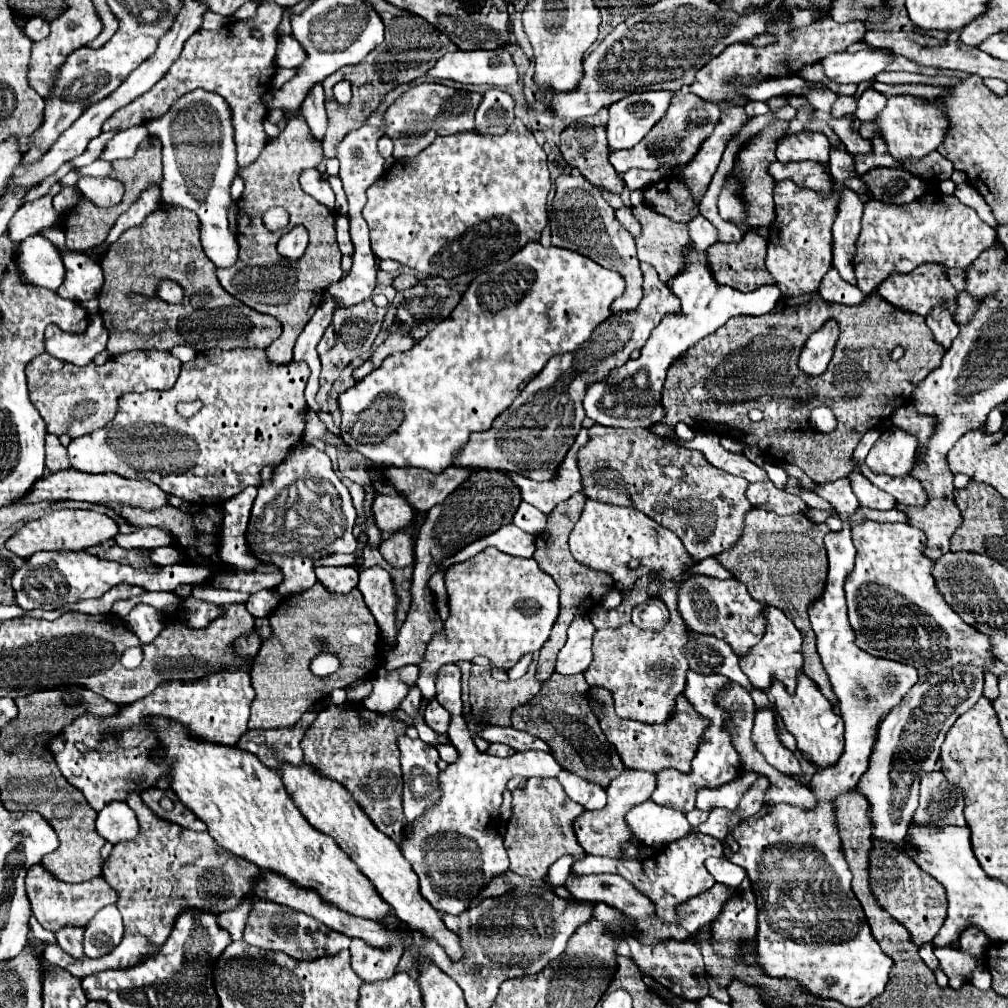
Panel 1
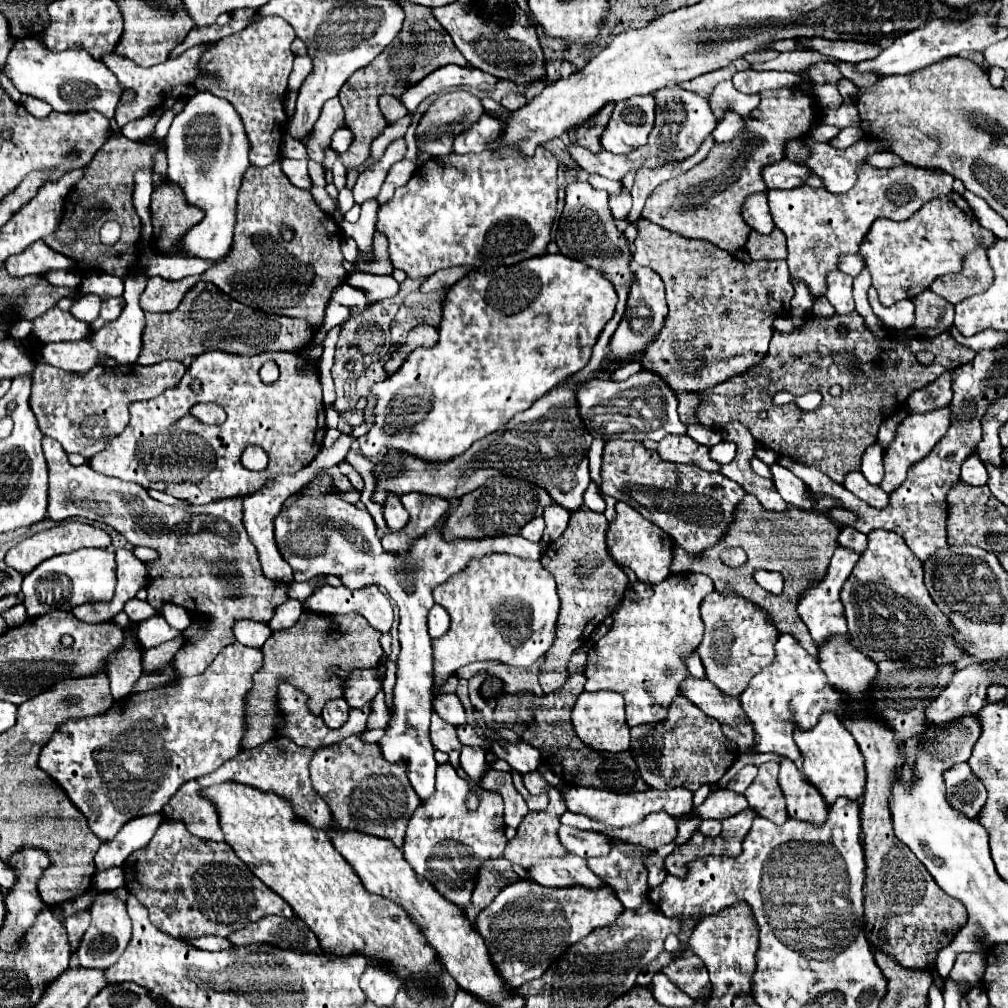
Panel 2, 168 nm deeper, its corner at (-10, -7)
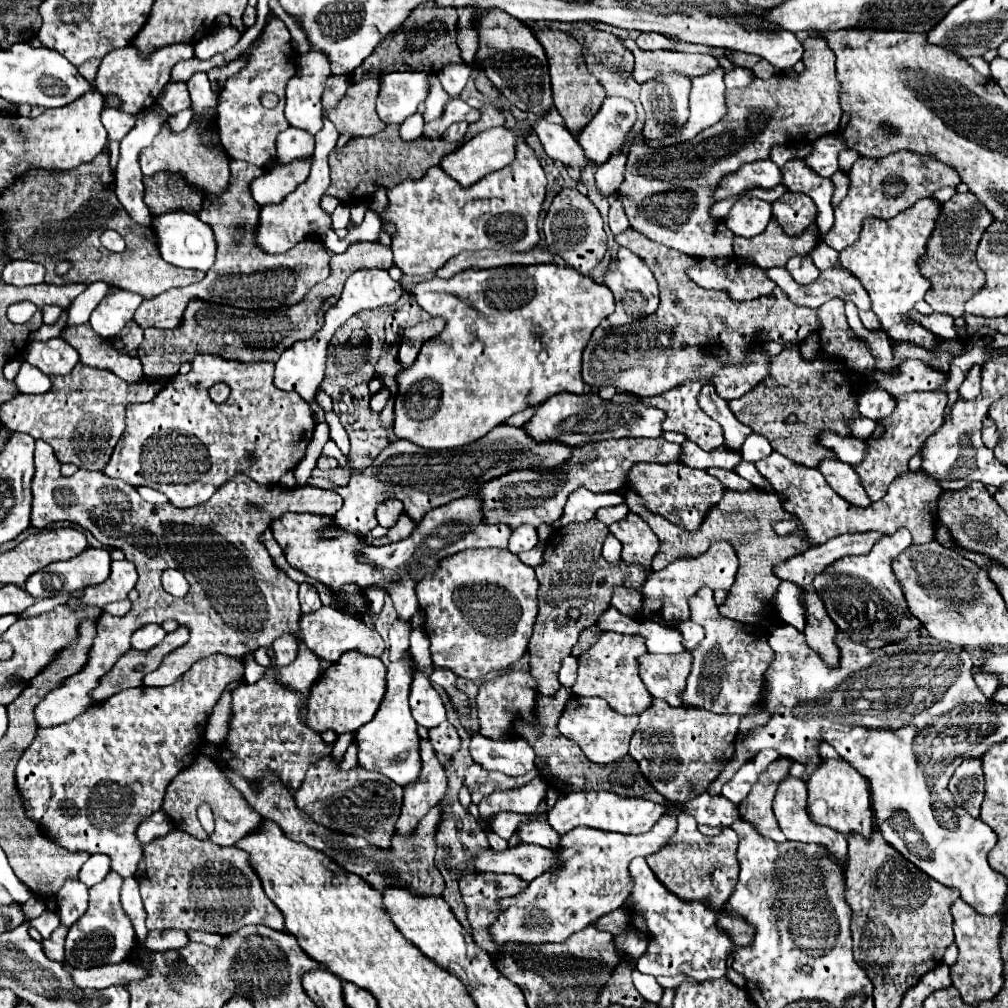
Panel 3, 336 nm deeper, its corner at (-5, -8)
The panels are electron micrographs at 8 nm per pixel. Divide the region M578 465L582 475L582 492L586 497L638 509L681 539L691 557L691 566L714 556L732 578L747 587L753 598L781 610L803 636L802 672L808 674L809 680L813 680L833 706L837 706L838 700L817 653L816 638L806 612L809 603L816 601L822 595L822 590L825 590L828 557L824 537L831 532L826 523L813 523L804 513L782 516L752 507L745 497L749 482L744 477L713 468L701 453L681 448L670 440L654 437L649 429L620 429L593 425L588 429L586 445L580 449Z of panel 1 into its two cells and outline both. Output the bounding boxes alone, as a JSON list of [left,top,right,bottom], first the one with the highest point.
[[578,425,752,566],[714,507,838,706]]

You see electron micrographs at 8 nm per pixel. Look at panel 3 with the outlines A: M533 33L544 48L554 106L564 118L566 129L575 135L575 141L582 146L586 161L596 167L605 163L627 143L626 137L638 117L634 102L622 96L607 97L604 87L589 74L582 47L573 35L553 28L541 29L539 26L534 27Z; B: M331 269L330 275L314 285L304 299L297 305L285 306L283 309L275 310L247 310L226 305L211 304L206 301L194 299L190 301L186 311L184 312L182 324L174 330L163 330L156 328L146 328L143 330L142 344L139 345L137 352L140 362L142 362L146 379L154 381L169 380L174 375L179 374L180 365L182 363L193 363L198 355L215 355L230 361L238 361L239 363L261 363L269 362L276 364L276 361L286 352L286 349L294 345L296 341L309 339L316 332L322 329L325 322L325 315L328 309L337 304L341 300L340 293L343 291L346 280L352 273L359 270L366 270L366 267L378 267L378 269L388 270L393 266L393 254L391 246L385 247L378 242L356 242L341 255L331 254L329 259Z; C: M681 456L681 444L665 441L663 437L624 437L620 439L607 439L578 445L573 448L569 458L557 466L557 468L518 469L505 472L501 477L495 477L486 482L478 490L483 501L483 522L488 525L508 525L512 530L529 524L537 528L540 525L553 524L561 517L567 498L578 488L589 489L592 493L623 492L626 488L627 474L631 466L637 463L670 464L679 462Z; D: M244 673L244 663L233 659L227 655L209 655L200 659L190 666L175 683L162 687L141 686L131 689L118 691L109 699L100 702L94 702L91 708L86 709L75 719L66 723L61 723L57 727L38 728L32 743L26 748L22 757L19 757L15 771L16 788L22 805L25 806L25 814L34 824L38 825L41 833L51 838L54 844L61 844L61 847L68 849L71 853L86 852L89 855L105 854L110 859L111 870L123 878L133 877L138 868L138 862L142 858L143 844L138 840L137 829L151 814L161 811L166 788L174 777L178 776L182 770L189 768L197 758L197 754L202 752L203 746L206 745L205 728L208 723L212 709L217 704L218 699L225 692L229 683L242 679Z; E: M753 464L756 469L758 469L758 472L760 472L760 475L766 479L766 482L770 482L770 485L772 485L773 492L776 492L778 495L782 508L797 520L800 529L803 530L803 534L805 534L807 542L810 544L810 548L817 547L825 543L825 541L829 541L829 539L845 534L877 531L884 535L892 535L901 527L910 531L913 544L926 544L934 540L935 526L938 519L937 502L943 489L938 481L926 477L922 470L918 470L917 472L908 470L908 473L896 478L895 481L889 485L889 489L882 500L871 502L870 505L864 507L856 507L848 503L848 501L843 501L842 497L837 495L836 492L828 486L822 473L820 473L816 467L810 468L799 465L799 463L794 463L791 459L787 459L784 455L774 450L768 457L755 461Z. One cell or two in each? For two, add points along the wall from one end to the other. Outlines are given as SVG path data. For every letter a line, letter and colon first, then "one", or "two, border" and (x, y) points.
A: two, border (607, 98), (601, 103), (593, 117), (575, 135)
B: one
C: one
D: one
E: one

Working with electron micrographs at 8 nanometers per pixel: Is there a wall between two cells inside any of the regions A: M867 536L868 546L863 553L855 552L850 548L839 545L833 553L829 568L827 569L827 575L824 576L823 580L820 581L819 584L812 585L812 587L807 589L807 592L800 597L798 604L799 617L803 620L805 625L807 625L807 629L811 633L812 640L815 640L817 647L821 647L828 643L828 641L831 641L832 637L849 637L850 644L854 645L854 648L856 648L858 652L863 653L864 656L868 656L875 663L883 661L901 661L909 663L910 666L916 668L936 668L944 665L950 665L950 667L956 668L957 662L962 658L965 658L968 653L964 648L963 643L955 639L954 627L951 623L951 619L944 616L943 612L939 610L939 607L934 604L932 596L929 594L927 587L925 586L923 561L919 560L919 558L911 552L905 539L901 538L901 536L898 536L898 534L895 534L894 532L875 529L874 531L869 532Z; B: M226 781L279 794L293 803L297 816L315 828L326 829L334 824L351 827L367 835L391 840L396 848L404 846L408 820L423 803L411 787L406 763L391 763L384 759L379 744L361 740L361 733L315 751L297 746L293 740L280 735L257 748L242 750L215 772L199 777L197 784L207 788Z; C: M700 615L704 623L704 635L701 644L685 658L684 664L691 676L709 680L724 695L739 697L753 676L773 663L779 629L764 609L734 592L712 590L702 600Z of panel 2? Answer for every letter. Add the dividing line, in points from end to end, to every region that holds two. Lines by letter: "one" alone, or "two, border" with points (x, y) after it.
A: two, border (862, 553), (839, 593), (848, 636)
B: two, border (314, 751), (309, 763), (309, 779), (314, 790), (330, 810), (335, 823)
C: two, border (696, 650), (696, 654), (704, 667), (706, 678)

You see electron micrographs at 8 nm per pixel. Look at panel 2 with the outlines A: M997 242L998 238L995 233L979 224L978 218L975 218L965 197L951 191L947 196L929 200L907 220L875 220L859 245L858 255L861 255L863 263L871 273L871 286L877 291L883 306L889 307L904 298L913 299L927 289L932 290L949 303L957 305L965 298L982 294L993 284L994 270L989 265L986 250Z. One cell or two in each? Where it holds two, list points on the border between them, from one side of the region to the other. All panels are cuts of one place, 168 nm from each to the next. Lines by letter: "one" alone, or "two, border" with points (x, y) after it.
A: two, border (985, 251), (980, 246), (970, 251), (962, 261), (961, 269), (939, 275), (930, 288)

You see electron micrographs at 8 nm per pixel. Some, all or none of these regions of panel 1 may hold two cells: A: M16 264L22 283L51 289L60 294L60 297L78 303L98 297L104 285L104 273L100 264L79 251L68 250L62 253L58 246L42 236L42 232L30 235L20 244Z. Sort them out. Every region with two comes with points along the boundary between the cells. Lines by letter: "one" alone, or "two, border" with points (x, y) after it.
A: two, border (62, 253), (64, 278), (56, 290)

